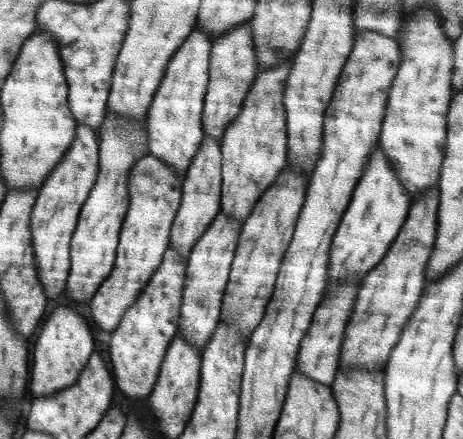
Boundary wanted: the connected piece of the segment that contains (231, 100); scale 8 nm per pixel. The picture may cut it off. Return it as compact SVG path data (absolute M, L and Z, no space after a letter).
M250 22L232 27L228 34L220 35L218 39L214 40L208 63L208 84L202 109L203 129L208 136L214 137L221 143L226 129L242 111L243 101L258 74L257 69L256 45L254 45Z

